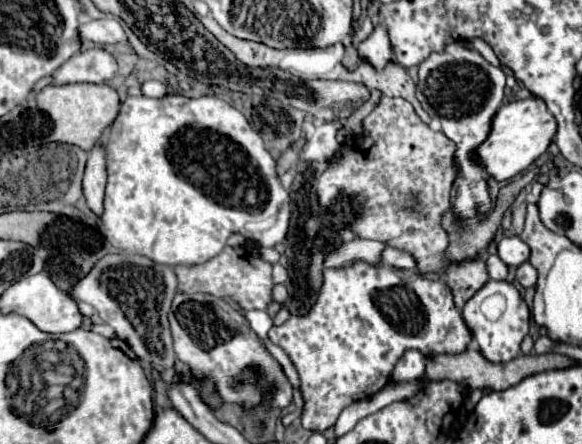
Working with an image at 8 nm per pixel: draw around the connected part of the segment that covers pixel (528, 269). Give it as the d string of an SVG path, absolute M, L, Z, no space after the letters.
M523 262L517 266L517 280L523 288L531 288L537 282L537 270L529 262Z

